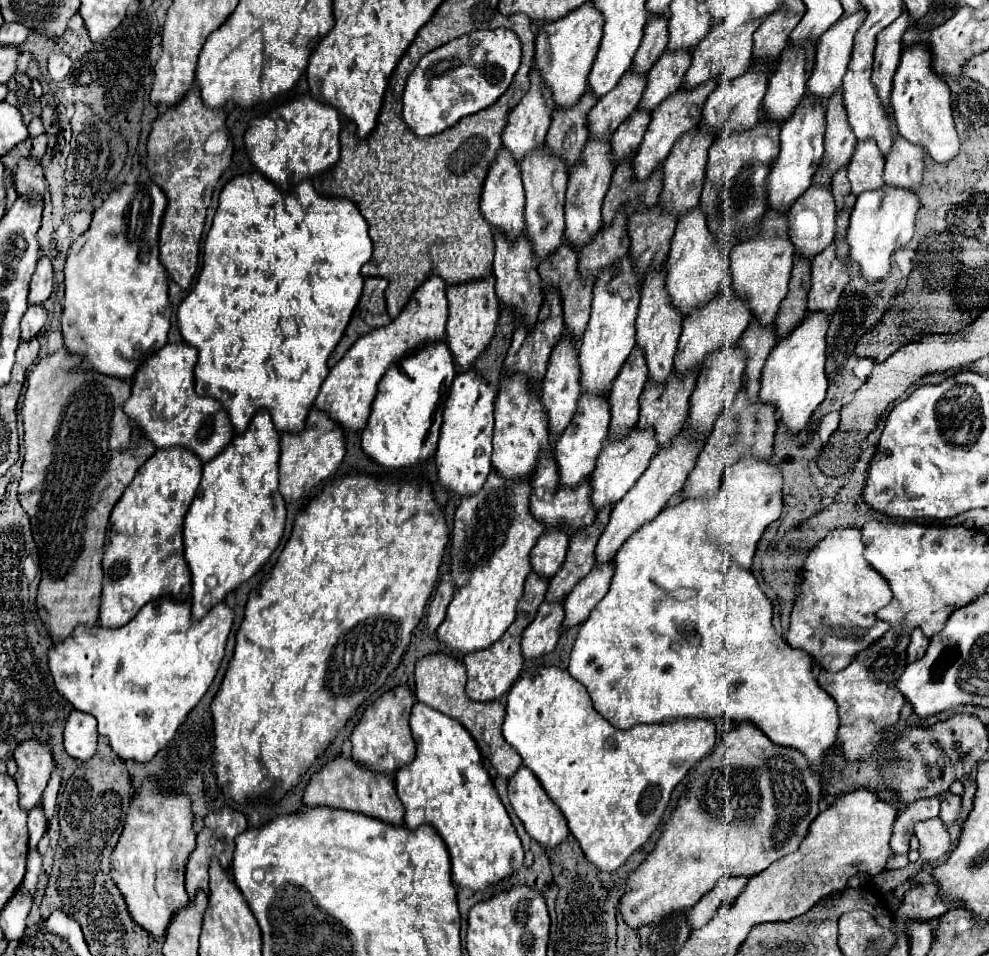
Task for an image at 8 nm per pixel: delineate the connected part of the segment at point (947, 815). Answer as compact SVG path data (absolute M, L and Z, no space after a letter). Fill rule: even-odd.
M951 792L945 794L945 798L941 800L941 812L939 812L939 818L943 820L943 824L953 824L957 818L959 818L959 812L961 812L961 796L955 796Z

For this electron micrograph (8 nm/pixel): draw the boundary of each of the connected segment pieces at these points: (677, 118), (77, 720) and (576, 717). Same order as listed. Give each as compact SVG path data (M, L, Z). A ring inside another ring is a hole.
M709 80L707 84L701 84L699 88L695 88L695 92L683 92L681 88L677 92L673 92L673 96L667 96L667 100L663 104L659 104L659 108L655 108L653 112L653 118L651 118L651 124L643 136L643 142L639 146L639 152L635 156L635 178L637 180L645 180L653 168L657 164L661 164L667 154L671 152L673 144L691 128L695 128L695 124L701 120L701 112L703 112L703 104L707 100L707 96L715 90L717 82L715 80Z
M73 710L65 726L65 750L75 760L89 760L97 748L95 718Z
M533 666L523 672L507 692L503 736L521 754L523 764L539 778L549 798L561 808L571 834L579 840L585 856L603 872L615 872L641 848L657 828L669 804L673 788L693 764L705 758L715 746L715 724L705 718L685 718L667 724L641 724L631 730L617 730L591 708L587 690L557 666Z

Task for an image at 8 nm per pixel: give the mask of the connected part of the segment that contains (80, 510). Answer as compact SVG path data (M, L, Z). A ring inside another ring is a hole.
M67 348L41 358L29 374L29 388L23 402L25 458L23 476L19 480L19 502L31 518L33 538L37 548L41 548L39 564L43 576L37 594L37 610L53 640L63 640L77 624L97 624L103 584L101 560L109 514L141 464L155 452L151 440L143 436L139 436L137 444L131 444L133 422L123 412L123 404L131 394L131 382L81 370L81 364L83 356L69 354Z

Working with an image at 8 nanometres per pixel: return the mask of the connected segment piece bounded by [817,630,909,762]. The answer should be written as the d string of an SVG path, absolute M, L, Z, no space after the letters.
M889 630L879 642L863 650L845 670L835 674L823 672L823 676L817 678L819 686L837 702L841 724L835 748L839 748L849 762L869 760L877 752L885 728L891 728L899 722L899 712L905 704L905 698L895 684L907 666L907 644L909 634Z

